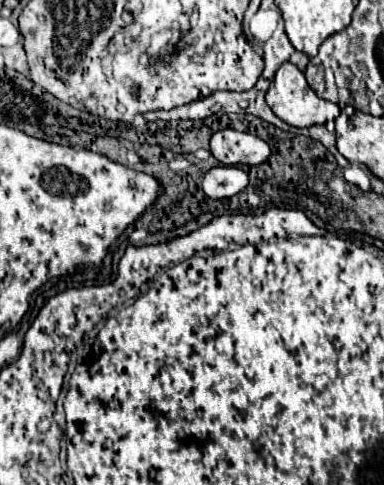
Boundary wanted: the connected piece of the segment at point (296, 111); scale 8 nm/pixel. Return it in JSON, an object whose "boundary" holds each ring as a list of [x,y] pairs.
{"boundary":[[[282,63],[280,69],[276,71],[276,77],[266,93],[266,103],[270,105],[270,109],[274,111],[276,117],[280,117],[282,121],[286,121],[292,127],[312,127],[312,125],[326,125],[330,121],[334,121],[340,115],[340,107],[336,103],[324,101],[320,99],[310,85],[306,83],[304,73],[292,65],[292,63]]]}

